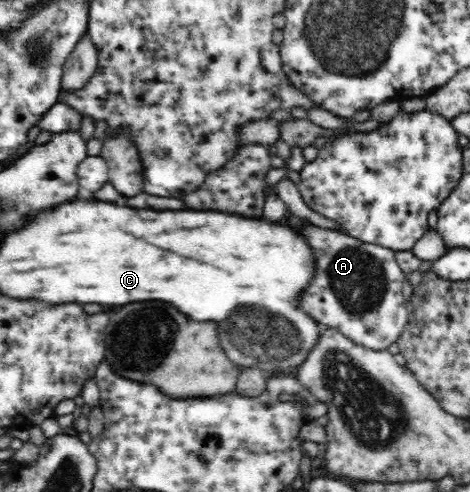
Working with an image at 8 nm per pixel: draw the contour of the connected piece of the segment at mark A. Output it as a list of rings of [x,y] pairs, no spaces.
[[[303,222],[295,228],[309,243],[313,253],[313,279],[309,291],[301,295],[299,306],[322,327],[338,329],[347,339],[373,351],[383,351],[396,343],[408,319],[401,292],[405,272],[396,260],[396,250],[365,243],[344,230],[331,231]]]

